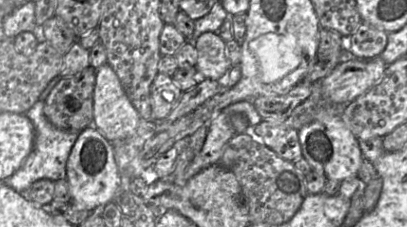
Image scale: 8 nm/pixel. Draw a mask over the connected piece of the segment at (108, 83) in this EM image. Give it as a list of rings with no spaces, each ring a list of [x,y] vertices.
[[[109,63],[95,70],[94,127],[111,143],[132,137],[141,117]]]

